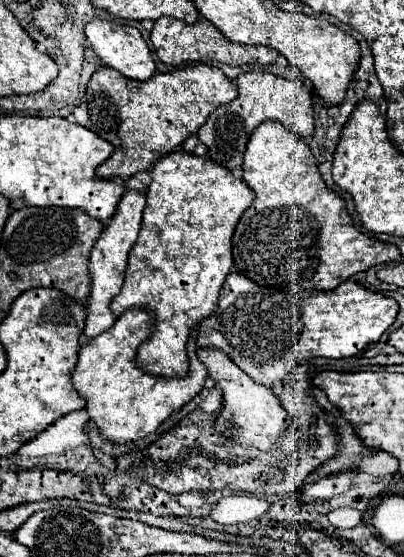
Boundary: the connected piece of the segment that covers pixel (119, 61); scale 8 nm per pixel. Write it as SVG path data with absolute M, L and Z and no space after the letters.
M91 20L85 26L85 36L87 36L91 48L97 52L97 56L103 60L103 64L119 70L123 76L133 78L133 80L149 80L153 76L155 62L151 58L147 42L143 40L143 36L137 28L117 24L113 20Z

